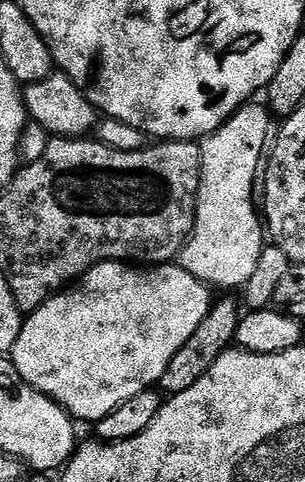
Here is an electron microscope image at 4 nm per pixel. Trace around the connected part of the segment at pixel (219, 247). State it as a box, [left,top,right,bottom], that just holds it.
[180,105,272,292]

